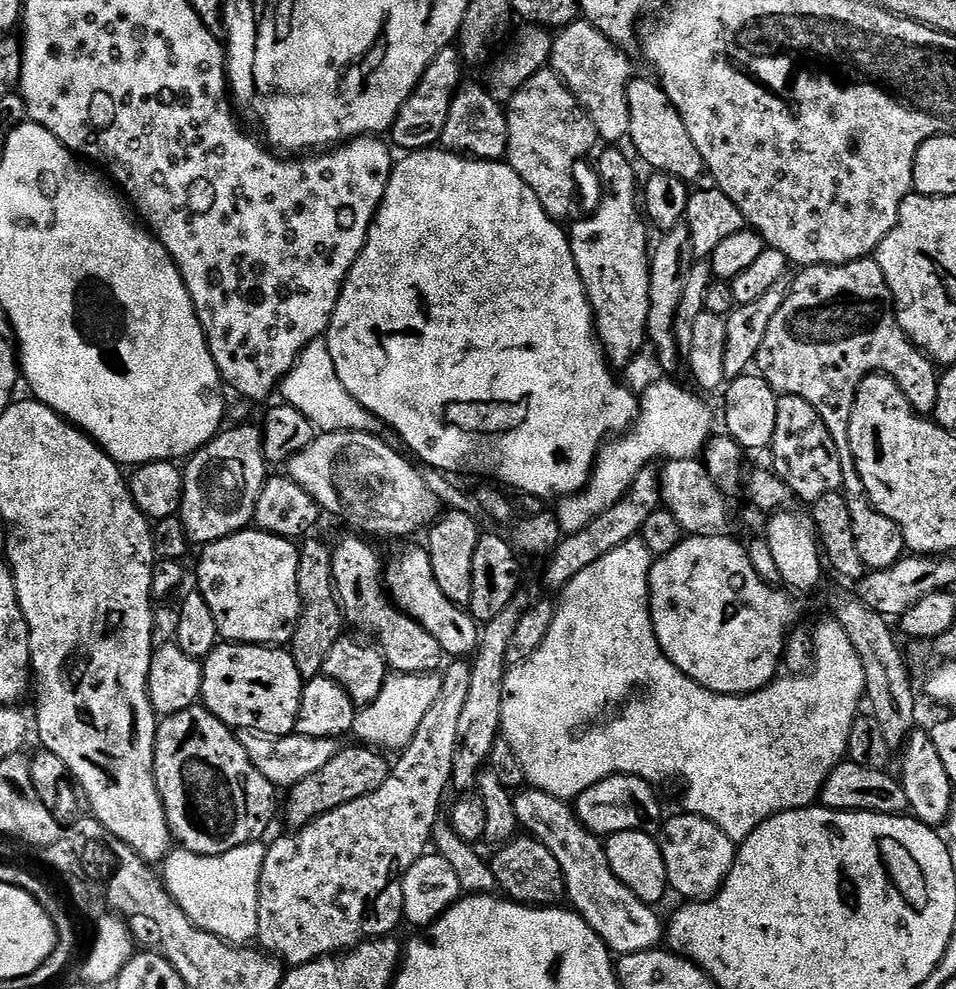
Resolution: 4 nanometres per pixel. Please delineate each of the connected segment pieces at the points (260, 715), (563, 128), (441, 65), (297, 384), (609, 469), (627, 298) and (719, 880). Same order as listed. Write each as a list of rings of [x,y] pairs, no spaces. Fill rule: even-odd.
[[[221,642],[202,661],[203,707],[233,730],[253,728],[271,736],[295,733],[298,706],[306,683],[294,666],[291,651],[284,646]]]
[[[543,70],[534,74],[512,96],[506,104],[508,114],[508,154],[506,162],[522,178],[530,190],[542,202],[542,210],[551,220],[564,222],[564,219],[572,212],[576,204],[576,176],[572,173],[575,166],[576,152],[572,149],[572,143],[576,140],[576,112],[578,105],[574,94],[564,85],[560,75],[551,70]]]
[[[456,46],[443,48],[432,59],[430,66],[426,66],[418,86],[414,86],[410,98],[402,102],[402,110],[398,110],[398,118],[390,129],[393,145],[396,143],[398,147],[404,148],[400,150],[410,153],[440,144],[440,135],[446,126],[446,114],[450,114],[450,102],[465,79],[464,68],[466,69],[466,61]]]
[[[327,339],[311,340],[304,347],[291,370],[280,381],[278,396],[283,403],[294,406],[298,414],[303,414],[312,423],[317,433],[382,433],[382,438],[386,443],[393,445],[397,441],[396,431],[386,427],[374,414],[370,414],[370,410],[366,410],[366,406],[362,406],[358,398],[354,398],[354,394],[346,390],[346,386],[342,386],[342,381],[338,378],[338,370],[334,370],[334,358],[330,358]]]
[[[672,378],[664,379],[668,380],[656,380],[644,393],[642,391],[639,393],[636,421],[632,423],[632,427],[627,432],[617,435],[605,443],[596,456],[596,463],[591,476],[588,477],[588,483],[576,495],[567,497],[561,503],[564,505],[558,508],[558,516],[562,521],[565,533],[576,531],[578,521],[575,520],[575,516],[580,519],[579,523],[581,525],[587,526],[594,518],[606,514],[606,510],[610,510],[610,506],[618,503],[626,494],[626,490],[630,490],[630,482],[634,482],[634,478],[638,478],[638,470],[655,465],[659,456],[662,458],[661,461],[664,462],[669,460],[694,460],[707,449],[709,440],[713,439],[714,436],[714,431],[712,432],[712,412],[708,409],[707,402],[699,400],[698,397],[687,392],[686,389],[679,388],[672,381]]]
[[[616,146],[609,147],[608,152],[604,152],[600,156],[600,184],[604,187],[604,197],[600,200],[600,209],[593,216],[588,216],[585,220],[577,222],[573,228],[570,228],[570,243],[572,245],[572,253],[574,254],[574,262],[578,266],[578,274],[582,278],[582,286],[584,293],[588,296],[588,304],[592,308],[592,319],[596,325],[596,338],[600,342],[600,347],[604,349],[604,355],[608,357],[609,365],[613,369],[619,370],[624,368],[636,355],[640,352],[640,347],[645,347],[646,337],[648,334],[648,311],[650,310],[650,274],[648,266],[650,263],[650,243],[648,244],[649,225],[646,223],[645,217],[642,215],[641,205],[638,203],[638,182],[636,186],[636,172],[632,169],[632,164],[626,157],[620,153],[621,149]]]
[[[684,810],[681,816],[672,816],[658,831],[662,862],[666,862],[666,878],[668,887],[673,893],[684,896],[688,902],[707,902],[720,891],[724,879],[734,866],[734,858],[738,847],[714,822],[702,818],[698,814]]]

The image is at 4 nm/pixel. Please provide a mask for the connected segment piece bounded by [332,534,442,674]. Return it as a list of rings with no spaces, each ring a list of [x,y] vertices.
[[[352,535],[356,536],[344,536],[332,548],[336,598],[340,602],[340,609],[344,611],[345,621],[351,627],[353,624],[373,636],[371,639],[378,645],[393,673],[435,673],[442,661],[438,642],[434,642],[434,637],[419,622],[393,604],[386,587],[386,564],[380,561],[379,550],[367,544],[363,535]]]

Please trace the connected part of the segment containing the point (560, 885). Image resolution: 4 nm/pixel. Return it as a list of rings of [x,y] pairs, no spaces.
[[[517,835],[506,844],[499,845],[496,852],[490,856],[490,863],[494,870],[496,887],[507,899],[517,904],[551,908],[559,905],[565,899],[568,887],[562,874],[562,866],[558,866],[558,858],[542,846],[533,836]]]

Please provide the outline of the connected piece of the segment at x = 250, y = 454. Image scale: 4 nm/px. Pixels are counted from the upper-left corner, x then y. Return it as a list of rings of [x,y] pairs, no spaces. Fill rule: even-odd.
[[[248,424],[241,428],[227,428],[207,446],[187,457],[182,468],[184,489],[178,515],[193,545],[213,544],[245,531],[253,523],[258,494],[270,475],[260,441],[261,429],[251,428]]]

